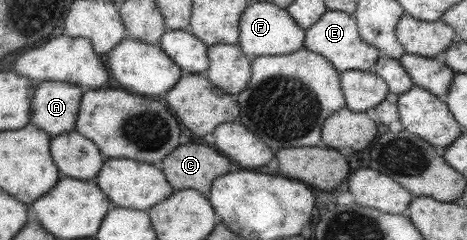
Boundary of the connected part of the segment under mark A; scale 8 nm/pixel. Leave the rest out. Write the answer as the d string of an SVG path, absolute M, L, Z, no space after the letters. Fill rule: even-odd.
M37 83L31 98L31 123L50 137L69 131L75 125L83 89L72 83Z

